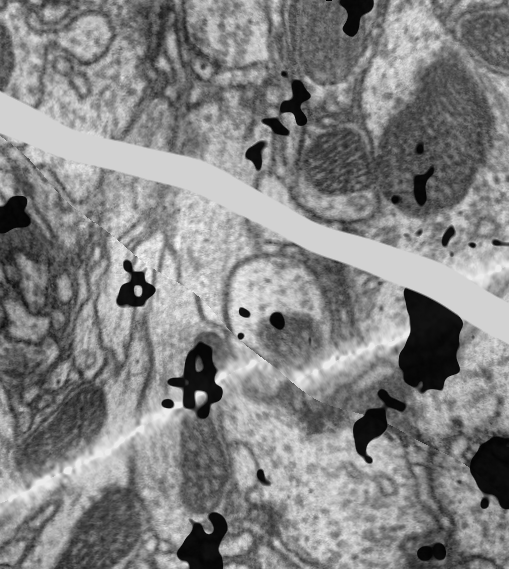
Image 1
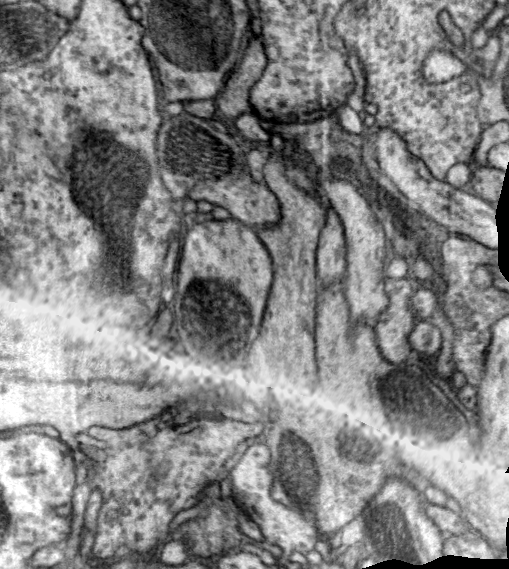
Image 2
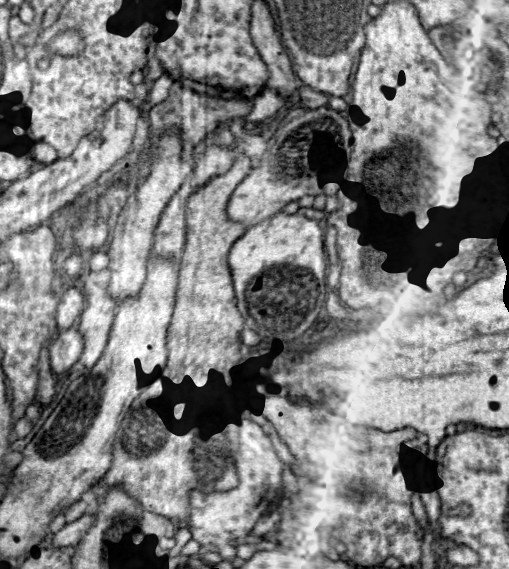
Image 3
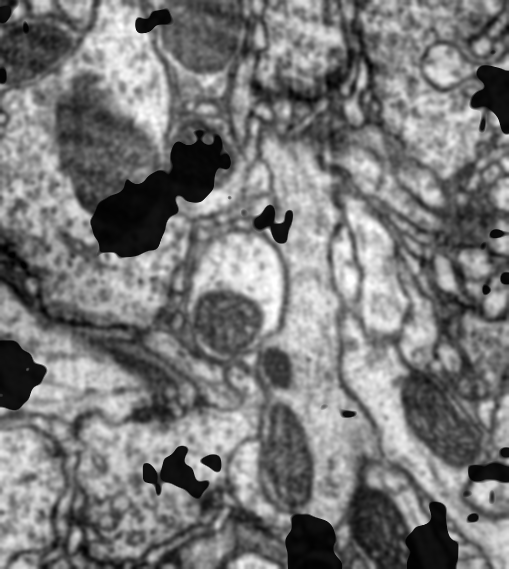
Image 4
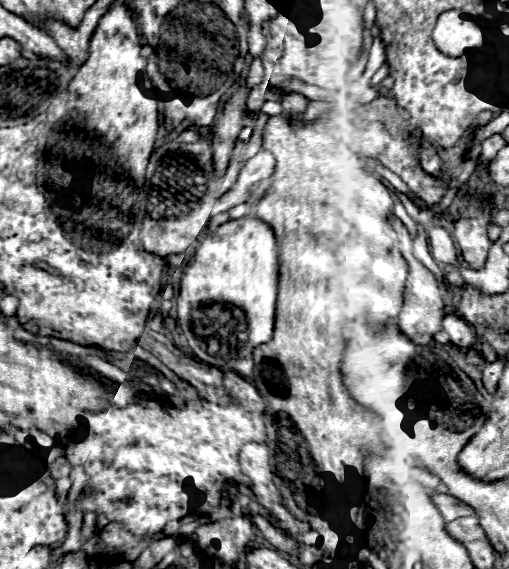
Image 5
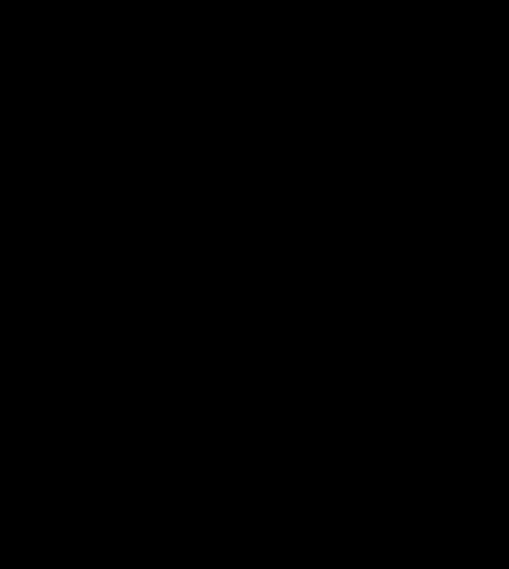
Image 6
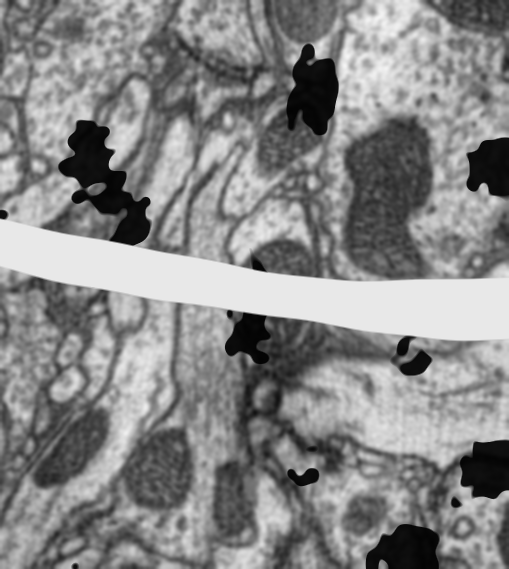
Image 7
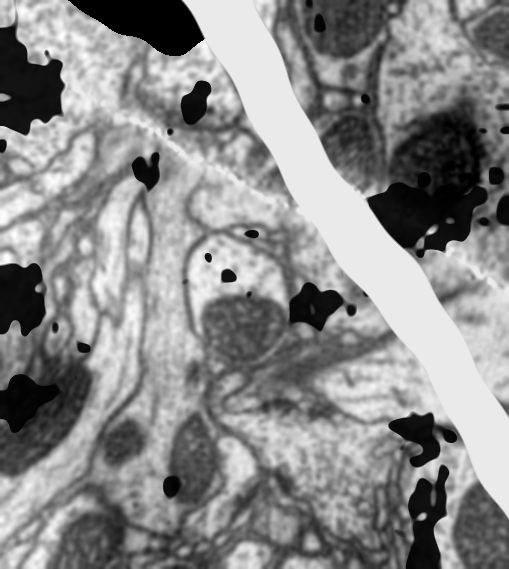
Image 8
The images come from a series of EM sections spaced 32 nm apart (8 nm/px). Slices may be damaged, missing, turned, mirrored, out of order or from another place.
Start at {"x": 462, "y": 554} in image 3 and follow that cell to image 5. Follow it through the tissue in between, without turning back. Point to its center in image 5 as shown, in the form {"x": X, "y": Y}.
{"x": 37, "y": 560}

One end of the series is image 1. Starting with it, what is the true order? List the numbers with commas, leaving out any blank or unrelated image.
1, 5, 4, 8, 2, 3, 7

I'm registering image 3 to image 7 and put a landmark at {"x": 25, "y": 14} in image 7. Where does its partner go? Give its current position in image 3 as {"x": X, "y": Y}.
{"x": 27, "y": 27}

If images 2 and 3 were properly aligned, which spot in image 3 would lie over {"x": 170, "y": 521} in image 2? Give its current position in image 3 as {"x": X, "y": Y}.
{"x": 341, "y": 540}

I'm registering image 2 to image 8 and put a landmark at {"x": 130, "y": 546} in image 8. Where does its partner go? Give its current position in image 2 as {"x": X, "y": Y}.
{"x": 355, "y": 538}

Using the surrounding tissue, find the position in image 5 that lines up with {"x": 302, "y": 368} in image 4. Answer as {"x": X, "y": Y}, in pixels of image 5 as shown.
{"x": 298, "y": 377}

